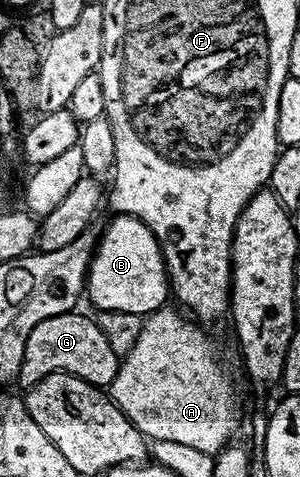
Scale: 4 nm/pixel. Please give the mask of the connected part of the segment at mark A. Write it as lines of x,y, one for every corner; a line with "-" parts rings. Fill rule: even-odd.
164,306
156,312
152,312
150,316
142,321
143,326
127,356
125,354
122,357
118,373
111,385
109,385
107,392
118,408
121,409
135,426
137,426
139,432
149,440
184,443
185,446
195,447
196,450
199,450
202,453
209,453
215,456
230,445
230,442
232,441
230,439
234,436
239,426
241,412
239,410
237,392
230,376
227,374
219,360
217,350
212,340
203,331
198,330
197,327
199,326
192,319
189,319
188,317
185,317
185,319
170,308
171,307
169,306

